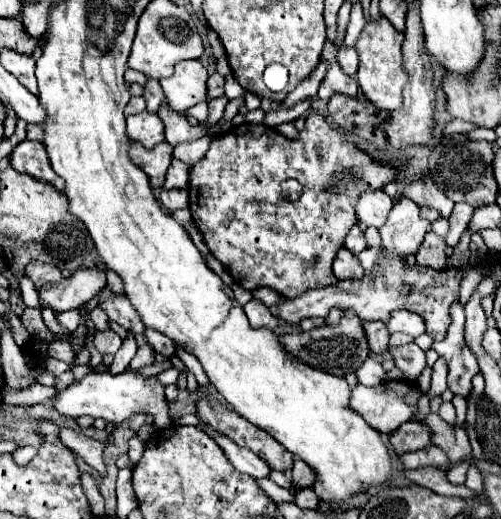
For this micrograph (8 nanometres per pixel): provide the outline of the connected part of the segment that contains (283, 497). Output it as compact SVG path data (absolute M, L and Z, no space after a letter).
M261 479L261 481L257 481L263 489L265 489L265 493L275 501L275 503L293 503L295 499L293 499L293 495L287 491L287 489L283 489L283 487L279 487L279 485L275 485L271 479Z

